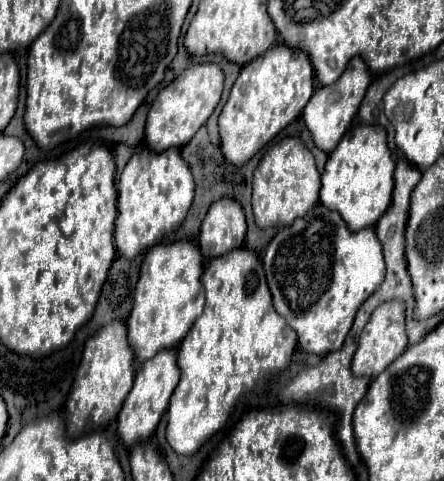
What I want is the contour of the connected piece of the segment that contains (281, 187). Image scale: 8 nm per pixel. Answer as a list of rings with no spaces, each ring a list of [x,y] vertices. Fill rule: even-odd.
[[[296,136],[280,140],[272,148],[268,148],[258,168],[254,170],[252,208],[256,224],[260,228],[290,226],[294,218],[304,216],[314,204],[318,204],[318,192],[320,192],[320,172],[316,170],[312,152]]]

